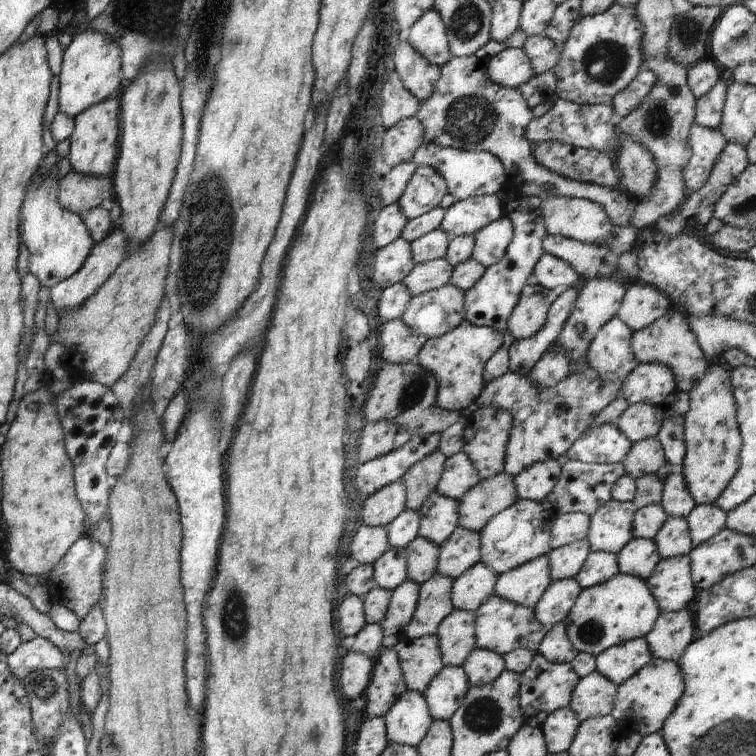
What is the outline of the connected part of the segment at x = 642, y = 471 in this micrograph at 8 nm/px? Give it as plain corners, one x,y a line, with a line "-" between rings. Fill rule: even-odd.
657,437
633,443
626,458
622,460
624,470
626,470
625,474
629,474
635,479
658,474
666,462
664,450

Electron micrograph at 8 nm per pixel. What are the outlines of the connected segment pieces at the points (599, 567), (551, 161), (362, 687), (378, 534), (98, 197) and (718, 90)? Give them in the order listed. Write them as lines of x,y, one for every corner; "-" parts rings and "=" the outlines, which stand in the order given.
591,551
582,566
582,570
576,574
576,582
580,588
590,588
591,586
599,585
603,582
608,582
608,579
616,576
619,573
619,561
615,554
604,551
=
546,141
536,142
530,146
534,160
560,176
580,181
583,183
596,183
605,187
615,187
618,183
617,170
615,169
616,152
598,152
582,147
574,147
561,142
=
350,652
342,658
340,668
340,684
348,698
364,696
368,684
371,682
371,674
374,662
366,654
=
364,523
350,542
351,557
356,558
360,564
374,564
390,547
387,527
=
70,171
58,181
57,202
63,210
84,218
106,199
114,197
112,178
99,178
=
722,79
696,101
694,123
703,127
716,128
721,125
722,108
728,86

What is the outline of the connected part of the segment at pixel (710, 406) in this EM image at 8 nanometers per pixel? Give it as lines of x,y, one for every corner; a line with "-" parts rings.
709,364
704,378
689,392
689,409
683,424
686,454
680,470
684,484
697,505
714,503
740,468
742,437
730,376
730,370
722,364

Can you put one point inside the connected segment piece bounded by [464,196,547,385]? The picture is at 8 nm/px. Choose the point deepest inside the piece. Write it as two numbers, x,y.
489,303

